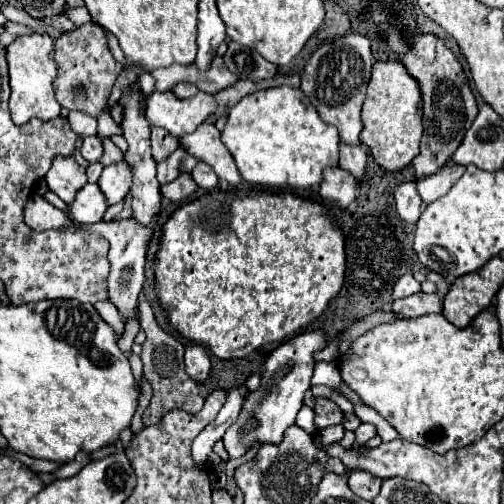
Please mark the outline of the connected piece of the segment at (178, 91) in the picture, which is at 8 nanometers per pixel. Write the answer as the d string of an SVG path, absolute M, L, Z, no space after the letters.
M183 82L183 84L173 86L171 92L173 92L175 96L179 96L179 98L191 98L191 96L195 96L195 94L199 92L199 88L197 88L195 84L187 84L187 82Z

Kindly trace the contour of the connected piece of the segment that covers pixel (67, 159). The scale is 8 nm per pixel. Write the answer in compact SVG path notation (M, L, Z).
M57 156L53 160L51 170L45 176L47 186L51 192L55 192L63 202L71 202L79 188L87 184L85 168L77 164L75 156Z

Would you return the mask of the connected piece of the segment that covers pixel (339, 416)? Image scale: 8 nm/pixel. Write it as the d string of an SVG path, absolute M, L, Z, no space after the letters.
M317 398L315 404L315 424L317 430L331 426L331 424L341 424L343 422L343 410L329 398Z

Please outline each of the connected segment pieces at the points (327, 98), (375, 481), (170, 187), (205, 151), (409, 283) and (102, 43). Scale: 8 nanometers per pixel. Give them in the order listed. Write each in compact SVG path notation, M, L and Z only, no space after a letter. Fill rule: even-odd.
M347 34L325 46L321 46L307 62L301 76L301 90L317 108L319 116L339 130L341 142L359 146L361 134L361 106L367 96L367 84L375 60L371 54L371 42L359 34Z
M353 470L349 476L349 488L361 496L363 500L373 500L379 494L381 488L381 480L377 476L373 476L371 472L363 472L363 470Z
M183 172L173 182L161 186L161 190L163 190L165 198L169 198L171 202L179 202L179 200L185 200L187 196L191 196L193 192L197 192L199 186L191 180L189 172Z
M201 124L195 132L181 136L179 140L189 154L211 164L211 168L221 180L227 180L231 186L241 184L239 170L235 168L235 160L231 152L227 152L227 146L221 140L221 132L213 124Z
M403 274L403 276L395 282L393 296L395 296L395 298L405 298L405 296L417 294L419 290L421 290L421 284L419 284L411 274Z
M89 22L85 26L79 26L63 36L59 36L55 40L55 64L57 64L57 78L55 78L53 88L55 88L57 102L67 110L83 110L97 118L99 112L107 106L111 88L123 70L123 64L115 62L109 52L103 28L95 22ZM77 84L81 84L85 88L83 94L75 92Z

